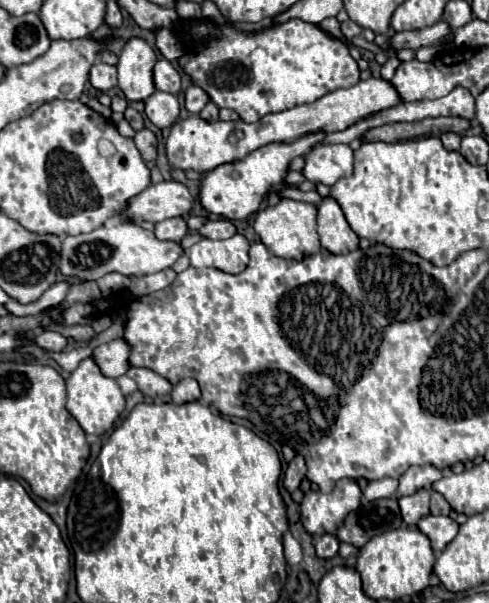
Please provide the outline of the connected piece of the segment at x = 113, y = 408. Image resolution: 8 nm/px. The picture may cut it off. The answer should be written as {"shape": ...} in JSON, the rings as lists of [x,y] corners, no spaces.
{"shape":[[[85,358],[75,372],[67,378],[67,410],[85,430],[85,434],[105,434],[113,428],[115,420],[121,416],[125,408],[125,396],[121,394],[119,384],[113,378],[101,374],[97,364],[91,358]]]}

